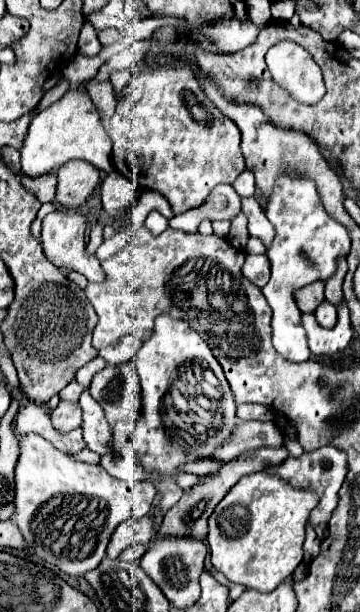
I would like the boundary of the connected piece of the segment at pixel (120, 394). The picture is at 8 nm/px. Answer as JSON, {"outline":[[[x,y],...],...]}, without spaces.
{"outline":[[[123,363],[123,365],[107,365],[103,371],[99,371],[89,387],[91,397],[103,407],[111,427],[117,421],[139,421],[141,417],[141,385],[135,365]]]}

